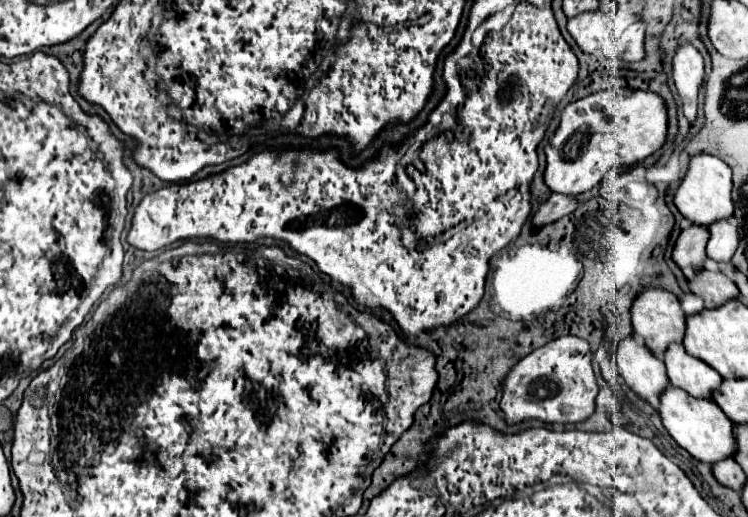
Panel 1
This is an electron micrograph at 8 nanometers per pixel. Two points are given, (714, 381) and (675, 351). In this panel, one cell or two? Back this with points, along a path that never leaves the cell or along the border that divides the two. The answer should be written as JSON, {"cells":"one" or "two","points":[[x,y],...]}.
{"cells":"one","points":[[694,368]]}

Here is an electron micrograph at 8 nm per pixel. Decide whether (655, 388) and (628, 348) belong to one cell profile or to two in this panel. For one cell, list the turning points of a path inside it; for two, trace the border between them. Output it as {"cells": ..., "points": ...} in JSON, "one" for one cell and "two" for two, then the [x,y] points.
{"cells":"one","points":[[637,371]]}

